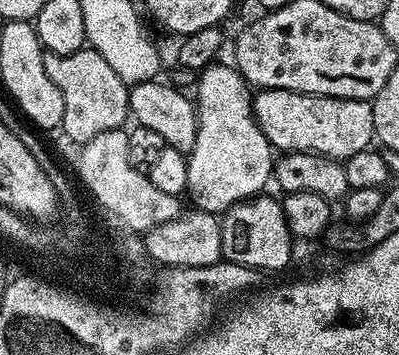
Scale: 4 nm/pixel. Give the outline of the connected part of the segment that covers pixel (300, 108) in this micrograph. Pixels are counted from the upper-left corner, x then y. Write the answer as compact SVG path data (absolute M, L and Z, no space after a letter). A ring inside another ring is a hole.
M272 87L260 90L254 96L253 106L263 136L275 149L314 151L316 155L326 155L328 159L345 161L353 157L353 153L368 150L369 141L375 139L371 105L365 99L310 95Z

